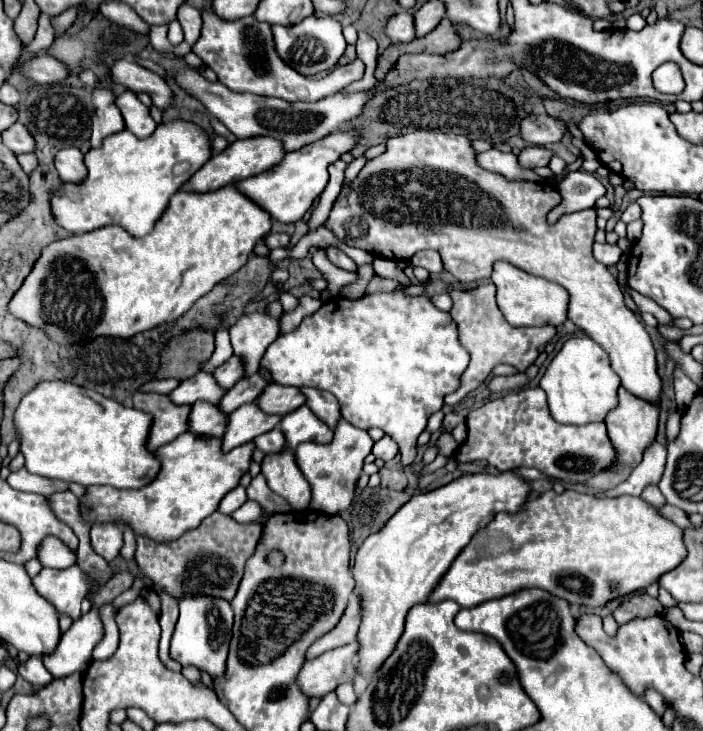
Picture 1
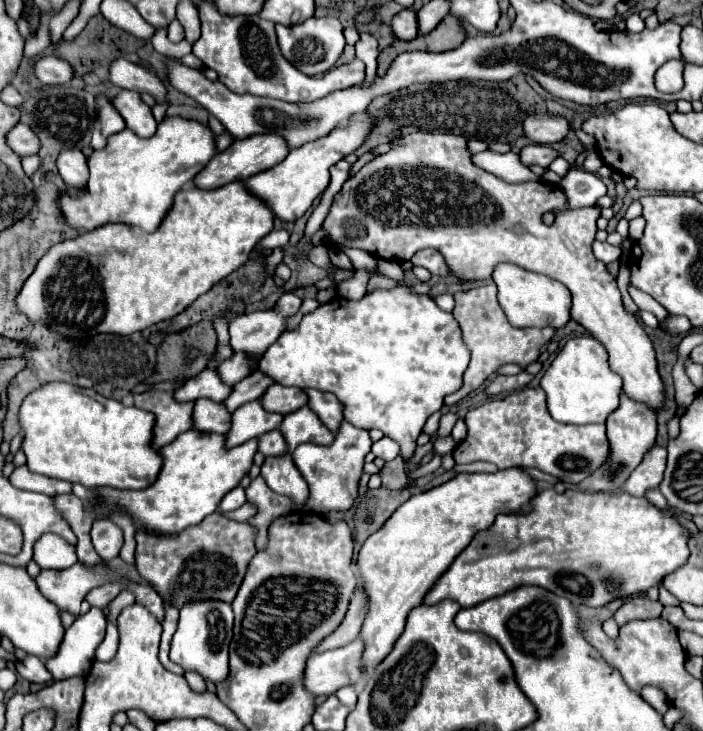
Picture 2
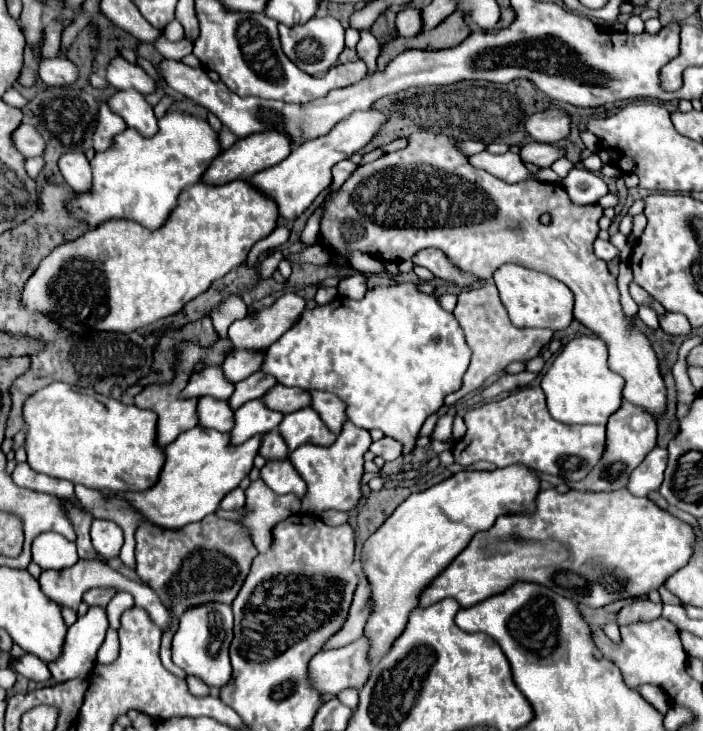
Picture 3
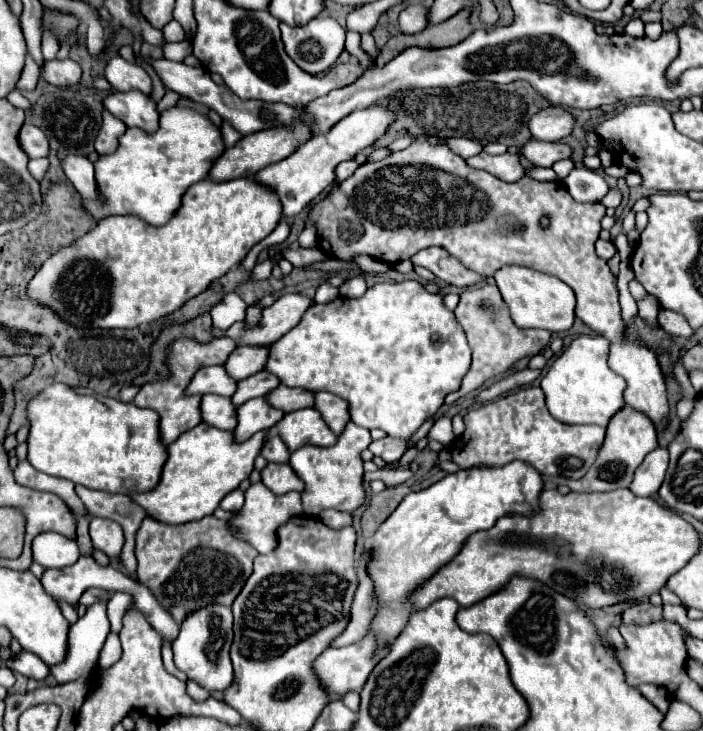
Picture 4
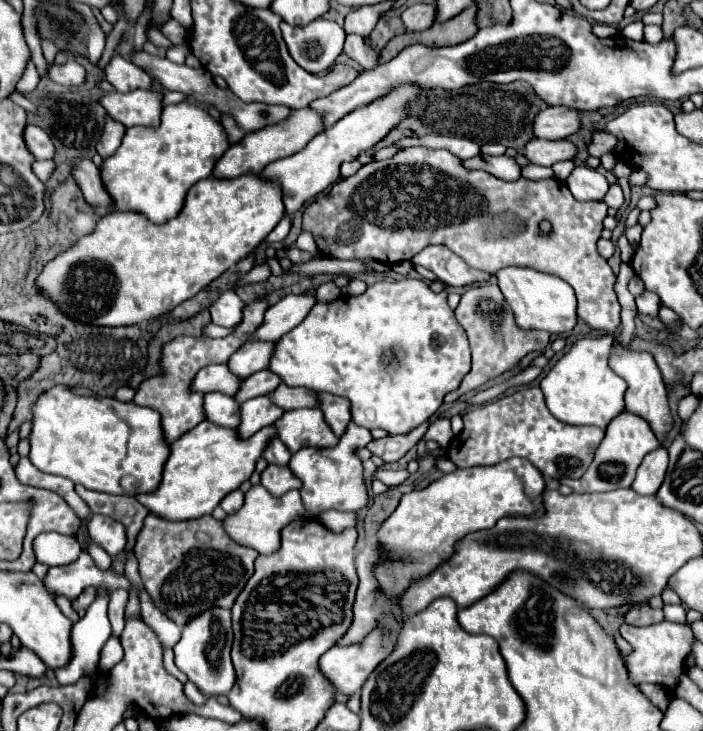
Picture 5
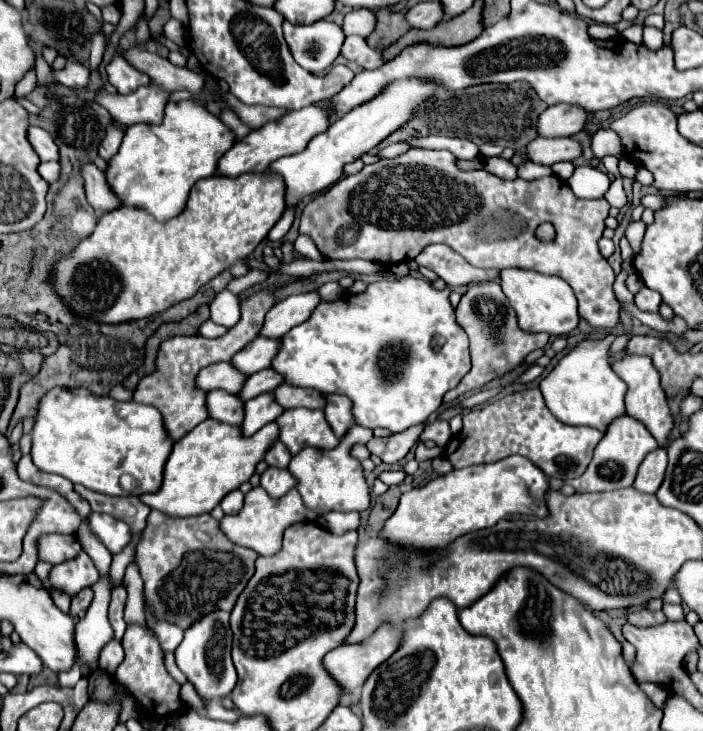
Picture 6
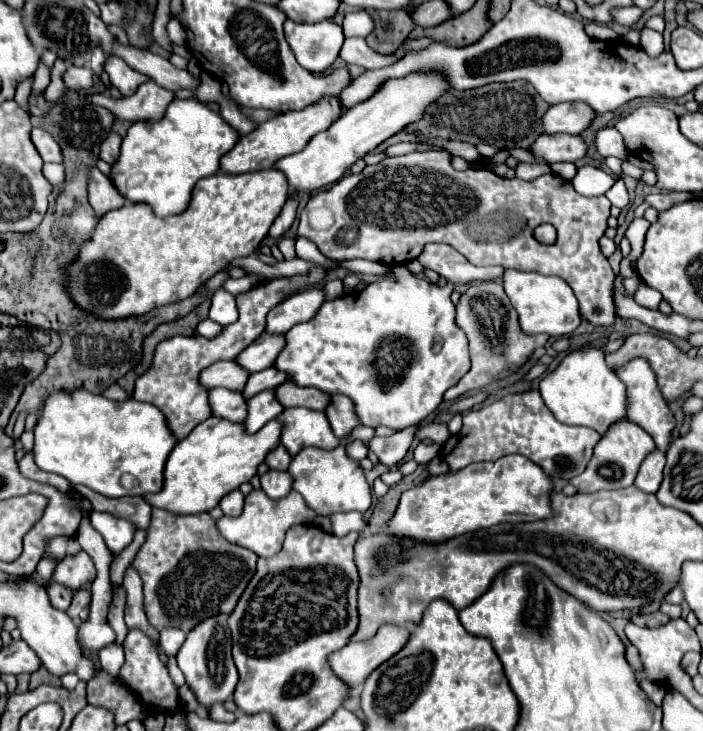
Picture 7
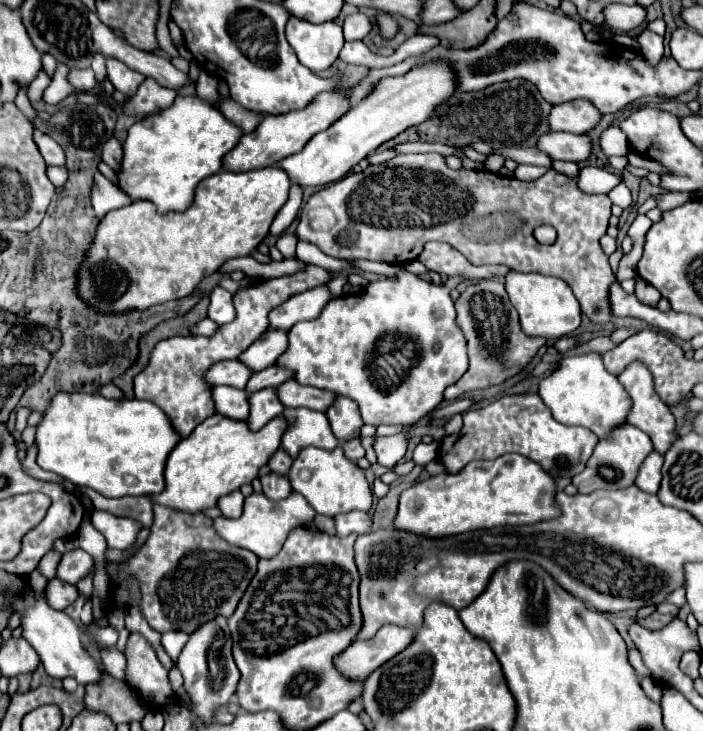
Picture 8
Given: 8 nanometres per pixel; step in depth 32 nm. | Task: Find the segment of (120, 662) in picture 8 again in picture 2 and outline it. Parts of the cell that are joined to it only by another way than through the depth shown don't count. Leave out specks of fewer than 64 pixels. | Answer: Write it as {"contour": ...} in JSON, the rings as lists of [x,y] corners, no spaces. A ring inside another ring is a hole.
{"contour":[[[108,622],[108,628],[106,628],[106,638],[102,640],[100,648],[96,650],[96,660],[100,662],[108,662],[116,656],[116,650],[118,650],[118,628]]]}

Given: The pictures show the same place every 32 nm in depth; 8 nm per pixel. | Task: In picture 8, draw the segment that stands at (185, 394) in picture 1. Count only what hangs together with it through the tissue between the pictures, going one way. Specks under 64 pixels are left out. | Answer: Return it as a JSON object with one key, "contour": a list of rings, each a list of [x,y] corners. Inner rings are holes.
{"contour":[[[238,358],[214,364],[206,372],[206,380],[212,386],[226,384],[226,386],[234,386],[234,388],[246,388],[250,376],[252,376],[252,370],[246,364],[242,364]]]}

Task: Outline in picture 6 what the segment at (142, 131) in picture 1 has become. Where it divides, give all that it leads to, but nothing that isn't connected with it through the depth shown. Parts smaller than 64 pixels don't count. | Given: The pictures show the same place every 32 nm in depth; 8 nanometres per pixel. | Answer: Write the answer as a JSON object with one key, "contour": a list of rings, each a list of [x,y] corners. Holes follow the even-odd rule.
{"contour":[[[154,82],[140,86],[132,94],[96,94],[96,102],[104,106],[114,120],[132,126],[132,124],[160,124],[166,108],[166,98],[170,92],[162,90]]]}

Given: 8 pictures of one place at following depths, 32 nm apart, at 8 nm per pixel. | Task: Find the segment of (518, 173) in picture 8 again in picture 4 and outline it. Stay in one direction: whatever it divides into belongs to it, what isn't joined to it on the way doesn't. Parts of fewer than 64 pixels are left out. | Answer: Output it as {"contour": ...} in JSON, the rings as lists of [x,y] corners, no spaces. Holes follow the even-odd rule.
{"contour":[[[538,166],[528,168],[526,170],[526,176],[532,178],[532,180],[556,180],[558,178],[552,168],[538,168]]]}

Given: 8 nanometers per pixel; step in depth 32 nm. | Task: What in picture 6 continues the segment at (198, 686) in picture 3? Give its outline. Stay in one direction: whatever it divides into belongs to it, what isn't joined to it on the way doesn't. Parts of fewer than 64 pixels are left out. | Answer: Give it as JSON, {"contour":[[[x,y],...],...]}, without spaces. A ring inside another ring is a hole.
{"contour":[[[189,682],[181,686],[180,695],[190,710],[198,711],[204,707],[204,704],[201,704],[205,703],[204,700],[198,696],[195,688]]]}

